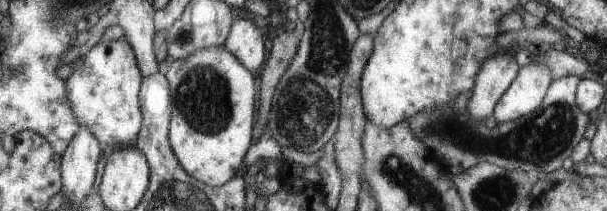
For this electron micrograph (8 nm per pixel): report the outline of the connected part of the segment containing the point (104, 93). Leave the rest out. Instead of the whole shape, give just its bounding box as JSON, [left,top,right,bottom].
[66,37,144,148]

